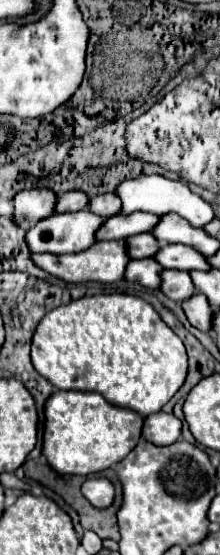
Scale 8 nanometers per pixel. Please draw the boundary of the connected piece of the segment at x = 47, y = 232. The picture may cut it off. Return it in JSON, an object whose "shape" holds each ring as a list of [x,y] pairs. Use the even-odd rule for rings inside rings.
{"shape":[[[88,209],[52,215],[32,225],[24,239],[32,253],[78,253],[96,241],[94,233],[102,223],[104,219],[88,213]]]}

